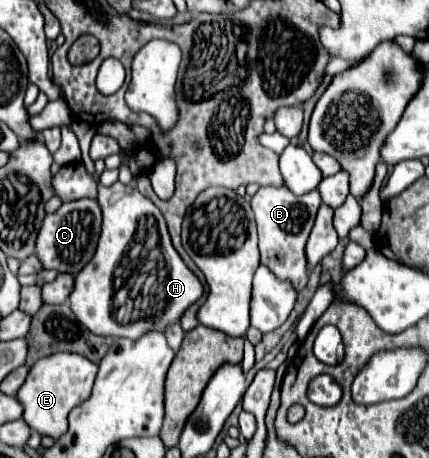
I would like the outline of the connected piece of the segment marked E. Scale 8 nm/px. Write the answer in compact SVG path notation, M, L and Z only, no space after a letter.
M54 353L36 361L28 373L28 379L16 395L24 407L22 419L40 435L50 435L52 439L58 439L66 433L68 413L90 397L96 373L98 365L76 353Z

